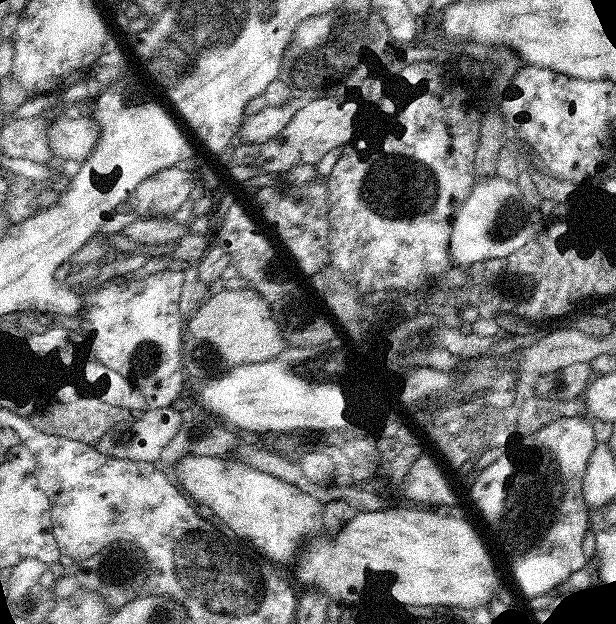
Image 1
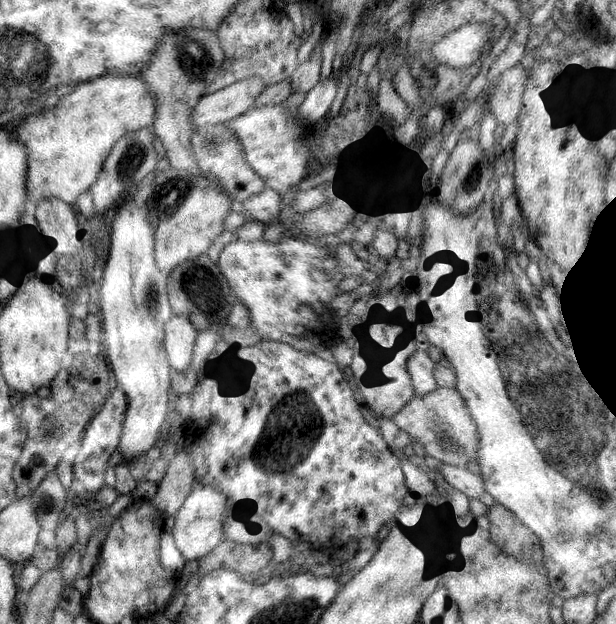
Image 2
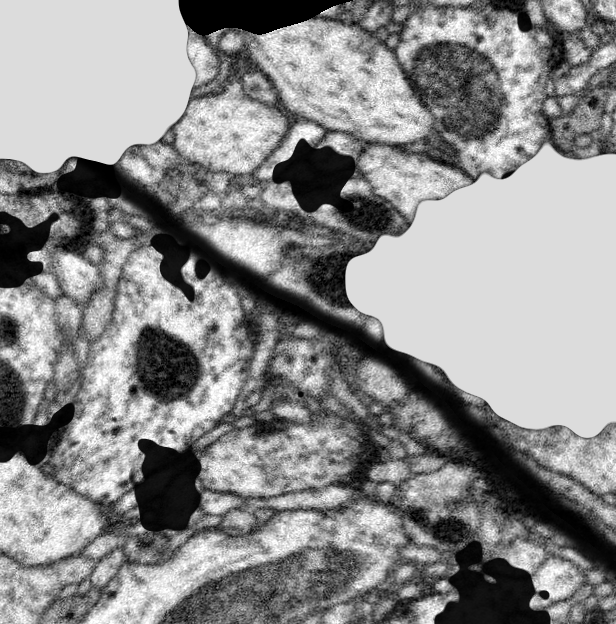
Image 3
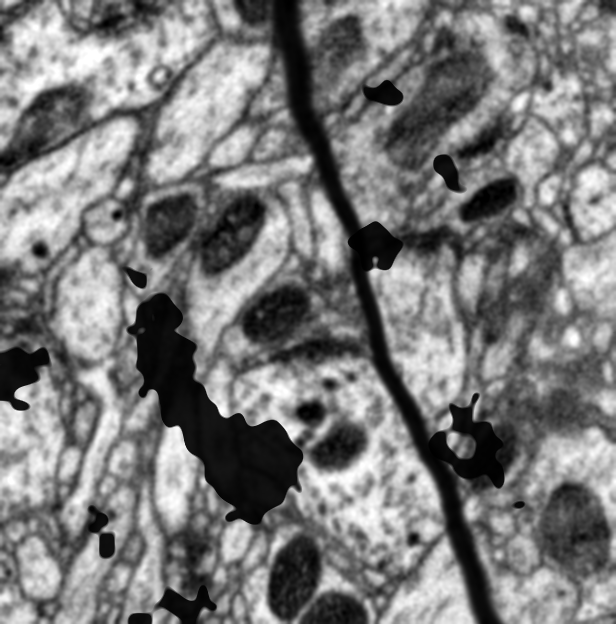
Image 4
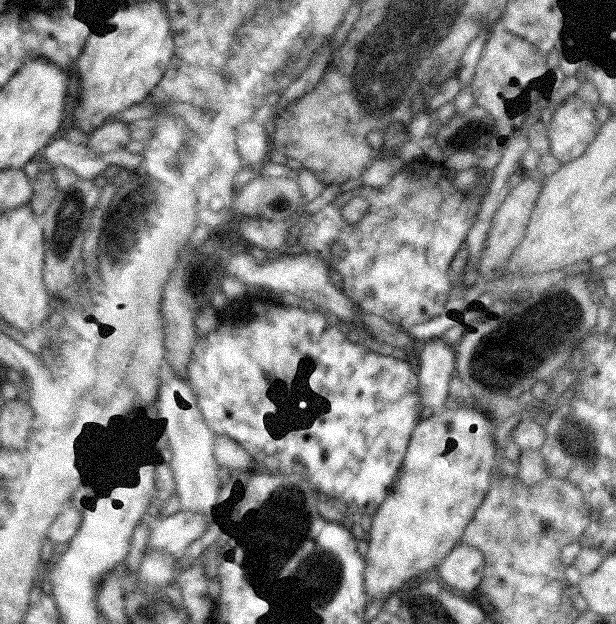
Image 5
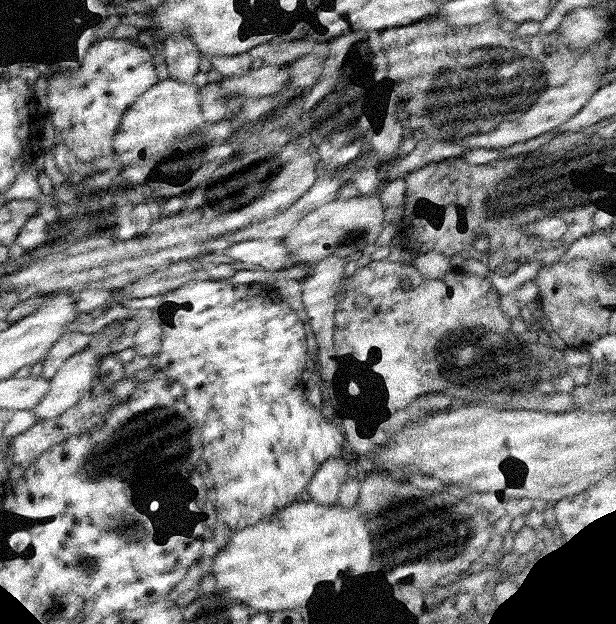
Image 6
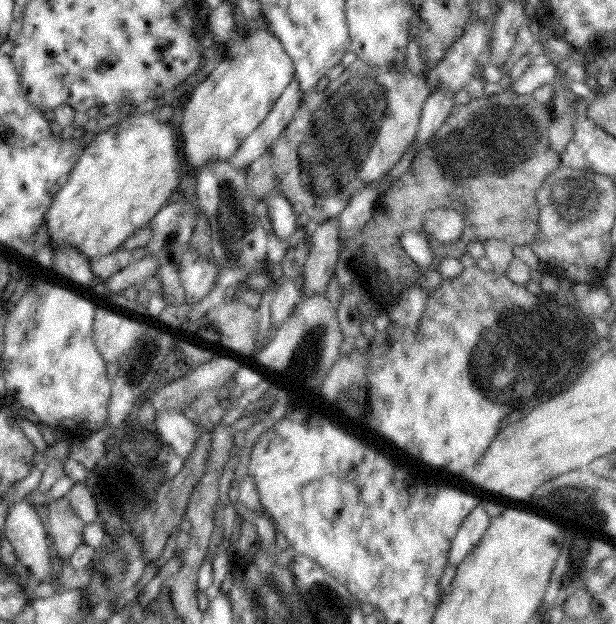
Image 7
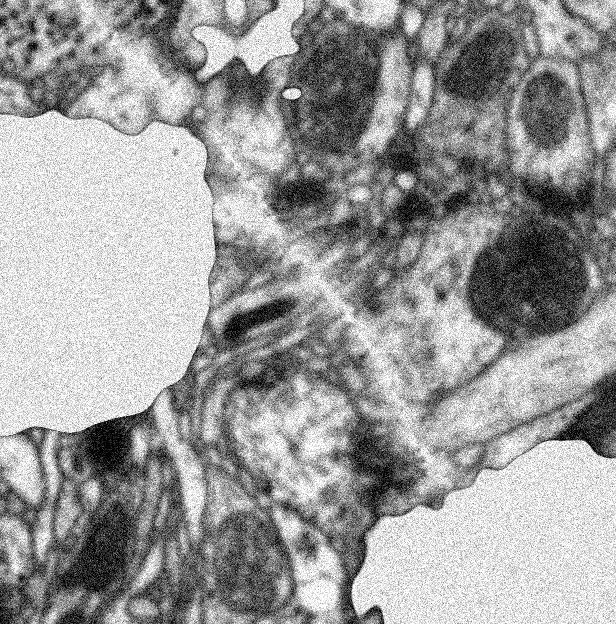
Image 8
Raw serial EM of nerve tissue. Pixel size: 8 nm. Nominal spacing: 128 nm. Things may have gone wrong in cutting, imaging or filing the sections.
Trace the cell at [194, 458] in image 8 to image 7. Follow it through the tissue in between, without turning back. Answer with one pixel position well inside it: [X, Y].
[173, 429]

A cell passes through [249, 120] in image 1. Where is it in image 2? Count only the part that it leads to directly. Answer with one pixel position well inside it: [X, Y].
[420, 368]

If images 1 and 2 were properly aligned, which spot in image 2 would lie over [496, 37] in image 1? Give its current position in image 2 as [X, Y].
[384, 578]

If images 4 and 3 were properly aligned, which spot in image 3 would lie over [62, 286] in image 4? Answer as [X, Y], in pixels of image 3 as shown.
[268, 110]

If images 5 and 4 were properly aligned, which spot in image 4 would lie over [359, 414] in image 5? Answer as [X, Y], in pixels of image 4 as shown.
[400, 482]

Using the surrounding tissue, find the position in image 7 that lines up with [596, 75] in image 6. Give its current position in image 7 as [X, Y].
[419, 51]

